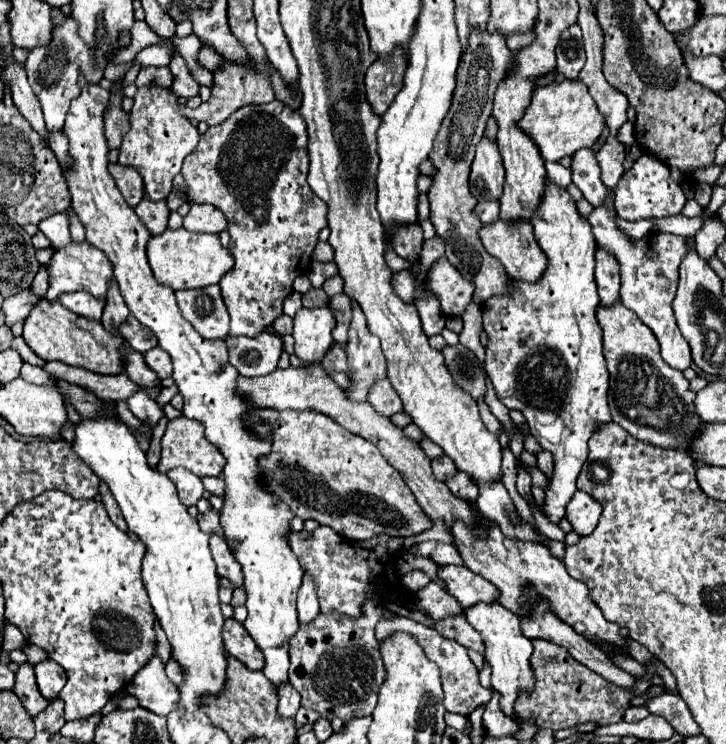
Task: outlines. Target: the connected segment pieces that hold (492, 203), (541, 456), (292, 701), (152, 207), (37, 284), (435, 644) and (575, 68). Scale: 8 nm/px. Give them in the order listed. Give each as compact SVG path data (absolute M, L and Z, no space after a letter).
M486 200L486 202L480 202L480 204L476 206L476 214L478 214L478 218L480 218L484 224L490 224L494 218L498 218L498 212L500 212L498 200Z
M540 450L540 452L536 454L536 466L538 466L546 476L550 476L550 474L552 474L552 456L550 456L546 450Z
M290 682L278 684L276 686L278 696L280 696L280 704L278 704L278 714L280 718L290 718L296 714L296 710L300 708L300 694L296 688L292 688Z
M144 196L134 210L136 210L138 218L146 224L146 228L152 234L160 234L160 232L166 230L166 226L168 226L168 214L170 214L170 210L166 206L166 200L152 202L152 200L148 200Z
M42 266L40 272L36 274L36 280L34 280L34 284L32 284L32 290L34 290L34 292L40 292L40 296L46 294L46 290L48 290L48 272L46 272L44 266Z
M392 616L392 618L380 618L378 626L376 626L376 638L378 640L384 640L388 634L396 632L396 630L402 630L402 632L408 632L412 636L416 636L420 640L420 646L424 648L424 652L430 656L432 662L436 662L440 666L440 672L442 672L442 688L444 688L444 706L448 712L456 712L456 714L472 714L476 708L480 706L486 706L492 698L492 690L486 690L480 686L478 682L478 670L476 666L472 664L472 660L468 658L468 652L464 646L440 636L436 630L428 628L428 626L422 626L422 624L416 624L414 620L408 620L408 618L400 618L400 616Z
M578 24L566 28L566 32L560 36L560 42L556 48L556 58L558 58L556 72L564 74L570 80L578 78L580 70L584 68L584 60L586 60L584 40L582 40L582 32L580 32Z

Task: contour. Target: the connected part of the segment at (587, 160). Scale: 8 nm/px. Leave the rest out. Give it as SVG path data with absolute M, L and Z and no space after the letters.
M584 148L572 156L572 182L582 190L584 198L594 208L604 206L608 202L608 188L600 180L594 150Z

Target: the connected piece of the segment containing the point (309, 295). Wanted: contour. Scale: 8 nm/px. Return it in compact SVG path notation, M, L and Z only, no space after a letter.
M312 288L310 292L306 292L304 296L302 296L302 306L304 308L320 308L320 306L326 306L328 304L328 296L326 296L326 292L324 290L316 290L316 288Z

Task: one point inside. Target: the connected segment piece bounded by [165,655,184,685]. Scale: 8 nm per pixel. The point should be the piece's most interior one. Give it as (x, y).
(172, 669)

